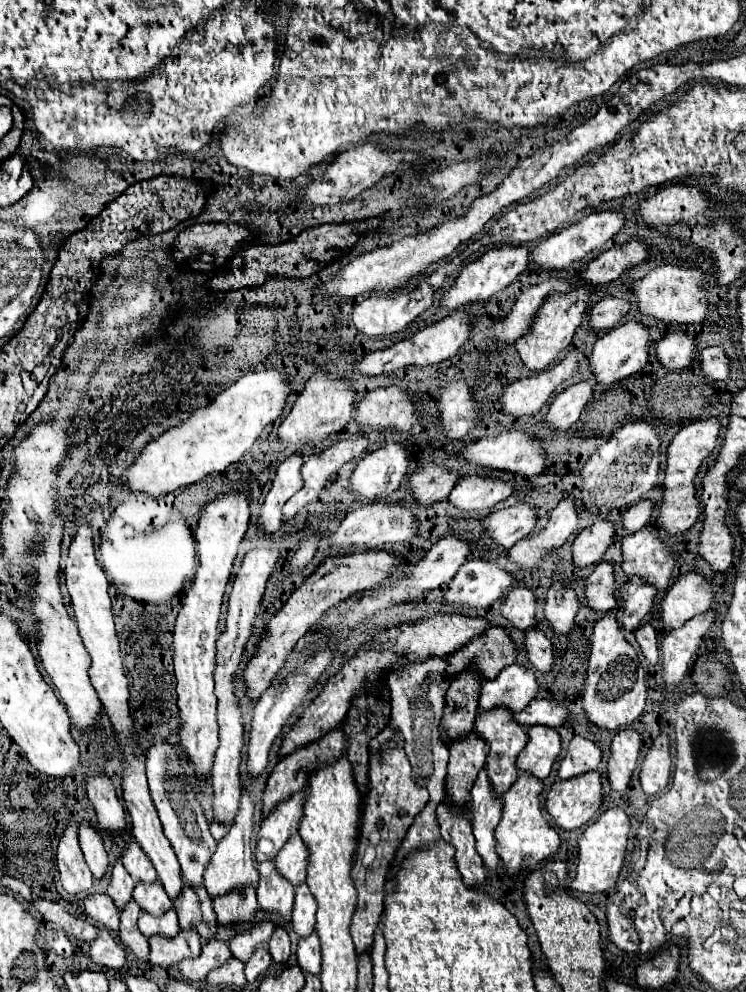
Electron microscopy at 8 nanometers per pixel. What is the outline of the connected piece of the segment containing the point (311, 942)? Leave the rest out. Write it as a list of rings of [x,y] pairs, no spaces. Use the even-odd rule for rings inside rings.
[[[315,932],[311,936],[299,940],[297,962],[305,974],[321,972],[321,948],[319,948],[319,936]]]

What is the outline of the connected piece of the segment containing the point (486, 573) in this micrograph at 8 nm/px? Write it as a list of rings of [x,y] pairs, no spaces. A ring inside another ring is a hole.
[[[491,558],[467,560],[443,592],[443,600],[455,606],[489,608],[511,586],[513,578]]]

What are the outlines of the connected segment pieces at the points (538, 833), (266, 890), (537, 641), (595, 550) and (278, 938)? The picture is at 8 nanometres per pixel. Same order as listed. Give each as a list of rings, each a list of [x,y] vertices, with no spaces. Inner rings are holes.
[[[521,774],[517,782],[503,794],[503,816],[495,828],[495,840],[497,840],[497,856],[501,858],[507,876],[515,876],[523,868],[535,866],[537,862],[551,858],[559,850],[559,836],[555,828],[549,826],[549,822],[541,812],[541,800],[539,800],[541,790],[543,790],[541,780],[529,774]]]
[[[273,860],[259,862],[259,884],[257,884],[257,900],[261,908],[277,916],[281,922],[291,920],[293,910],[293,898],[295,898],[295,886],[287,884],[289,880],[281,880],[277,876],[277,868],[273,868]]]
[[[531,628],[525,632],[525,652],[527,652],[529,664],[539,672],[547,672],[555,658],[551,640],[537,628]]]
[[[597,520],[593,526],[579,532],[573,540],[573,566],[585,568],[589,564],[597,564],[605,550],[613,544],[615,528],[609,520]]]
[[[281,926],[275,928],[275,932],[273,932],[271,940],[269,940],[269,952],[271,952],[271,956],[273,956],[275,962],[285,964],[285,960],[287,960],[289,954],[291,954],[291,948],[289,948],[289,934],[287,934],[285,928],[281,928]]]

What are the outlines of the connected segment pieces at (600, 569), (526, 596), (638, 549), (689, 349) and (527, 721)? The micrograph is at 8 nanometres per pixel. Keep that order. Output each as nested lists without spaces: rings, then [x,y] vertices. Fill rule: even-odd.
[[[599,562],[585,580],[585,604],[593,612],[607,612],[617,606],[613,586],[613,564]]]
[[[517,586],[513,588],[501,604],[501,616],[509,620],[509,626],[515,630],[527,630],[535,624],[537,600],[531,590]]]
[[[639,530],[621,540],[621,570],[627,578],[639,576],[645,584],[665,590],[671,582],[675,560],[671,550],[647,530]]]
[[[673,332],[655,342],[653,354],[659,366],[671,372],[681,372],[687,370],[695,360],[695,342],[687,336],[687,332]]]
[[[531,700],[525,710],[513,714],[513,720],[525,728],[529,726],[549,726],[559,728],[567,720],[569,710],[561,704],[549,702],[549,700]]]

